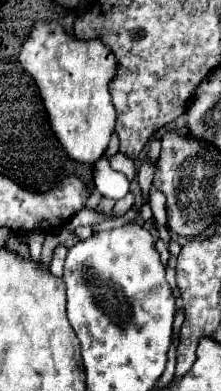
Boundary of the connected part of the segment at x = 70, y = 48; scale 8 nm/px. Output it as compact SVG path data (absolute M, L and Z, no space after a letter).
M38 22L24 42L18 62L36 80L50 126L66 154L78 162L94 164L106 152L116 120L108 90L108 82L116 74L112 52L98 40L82 42L68 36L58 24Z

